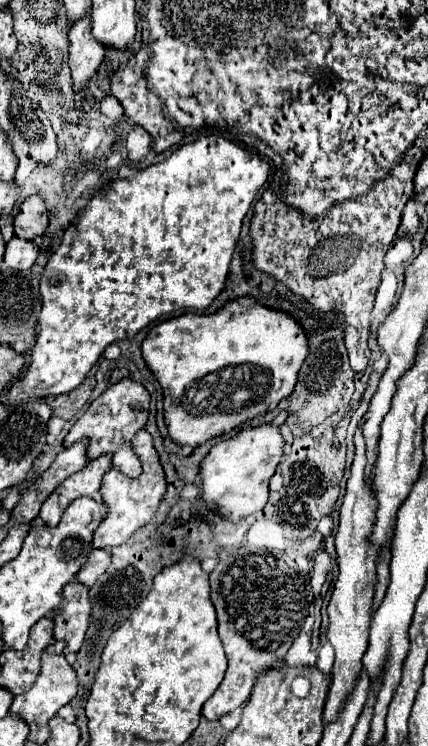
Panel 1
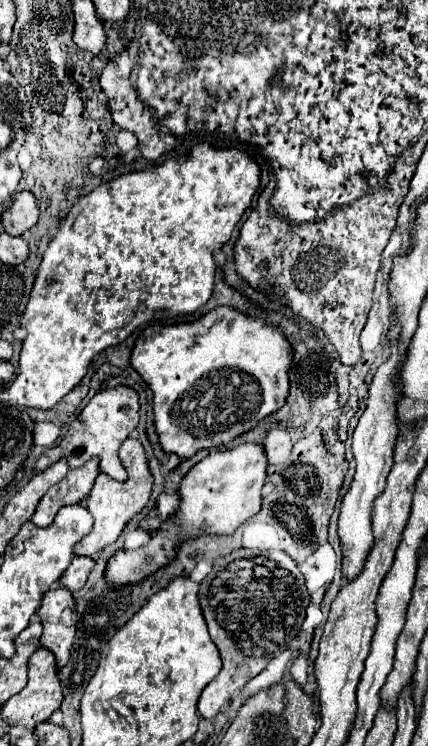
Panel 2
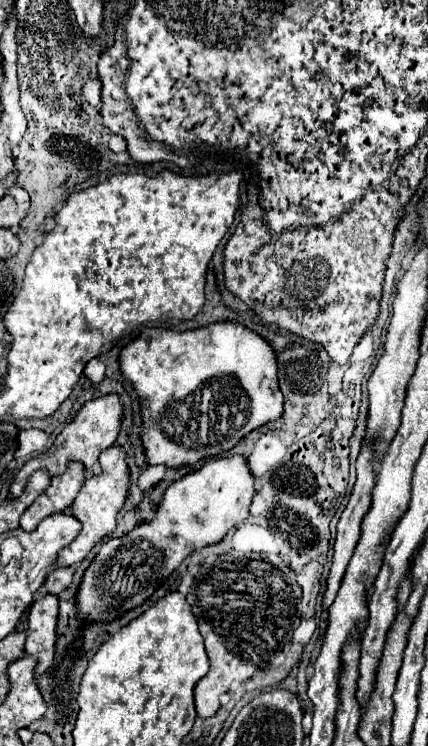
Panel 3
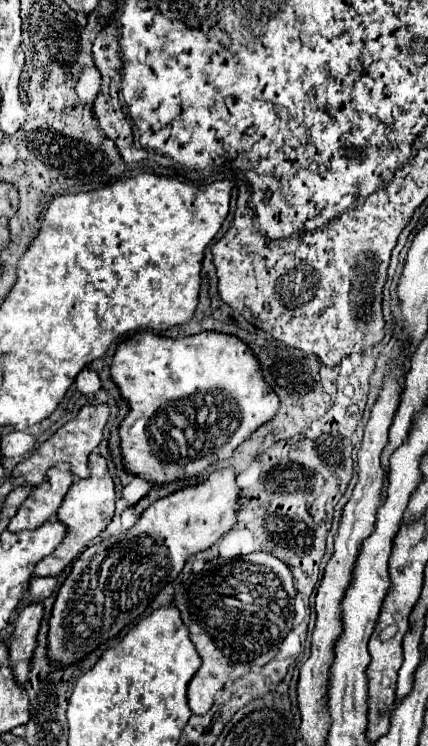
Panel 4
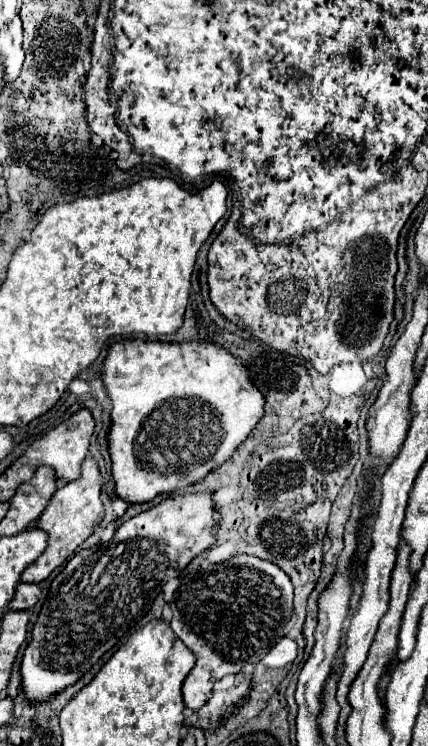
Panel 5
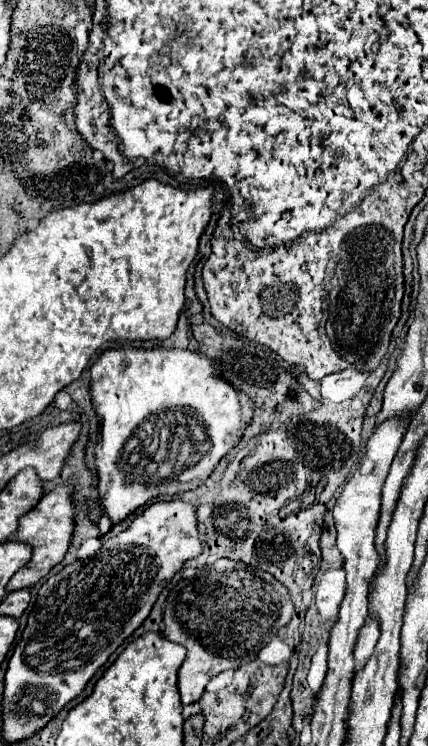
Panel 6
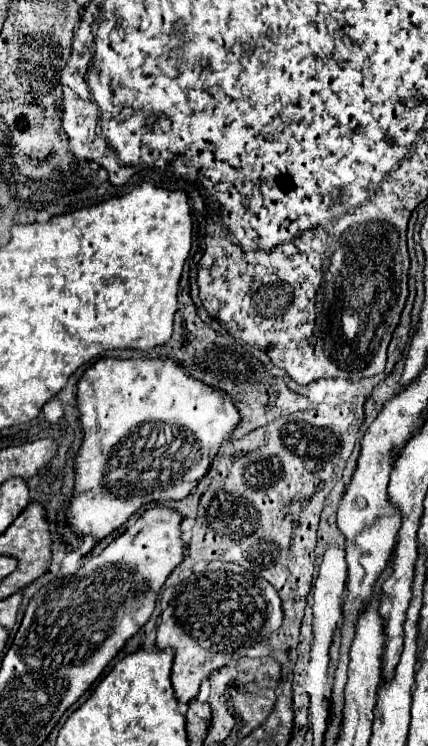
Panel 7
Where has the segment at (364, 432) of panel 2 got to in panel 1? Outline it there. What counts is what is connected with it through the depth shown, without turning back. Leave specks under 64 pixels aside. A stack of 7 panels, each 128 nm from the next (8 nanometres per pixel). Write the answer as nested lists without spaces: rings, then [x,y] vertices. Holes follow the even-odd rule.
[[[360,426],[354,436],[356,456],[350,468],[350,478],[346,484],[346,496],[340,508],[340,524],[336,532],[336,562],[338,562],[338,580],[332,592],[332,600],[328,604],[330,624],[326,630],[326,638],[332,642],[336,650],[336,662],[332,668],[332,686],[328,690],[326,706],[324,706],[324,722],[336,722],[340,710],[346,704],[346,698],[356,688],[358,678],[362,674],[362,656],[368,648],[368,630],[372,624],[372,596],[376,588],[376,552],[368,542],[372,532],[372,492],[368,492],[368,484],[364,482],[364,438],[360,434]]]

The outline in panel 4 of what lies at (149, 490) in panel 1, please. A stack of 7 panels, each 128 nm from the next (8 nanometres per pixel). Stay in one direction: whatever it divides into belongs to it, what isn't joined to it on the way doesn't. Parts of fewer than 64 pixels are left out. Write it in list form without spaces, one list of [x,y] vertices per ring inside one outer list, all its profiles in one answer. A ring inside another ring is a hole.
[[[92,452],[92,456],[88,460],[90,460],[90,470],[92,470],[90,478],[76,480],[58,510],[58,520],[62,520],[68,526],[68,536],[64,538],[64,544],[60,544],[60,548],[56,548],[56,552],[52,552],[52,556],[46,556],[44,560],[40,560],[40,564],[34,568],[36,576],[58,576],[72,560],[76,560],[86,550],[86,546],[94,538],[100,536],[100,532],[110,524],[110,520],[114,516],[116,490],[114,490],[114,480],[110,476],[106,460],[100,452]]]

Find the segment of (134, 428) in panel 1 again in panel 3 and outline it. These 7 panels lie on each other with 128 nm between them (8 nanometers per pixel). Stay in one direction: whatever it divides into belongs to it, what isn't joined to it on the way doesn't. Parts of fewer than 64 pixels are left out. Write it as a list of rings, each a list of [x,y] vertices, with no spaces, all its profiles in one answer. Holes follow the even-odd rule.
[[[106,394],[106,396],[100,396],[96,400],[86,402],[78,410],[78,414],[74,416],[74,420],[68,422],[66,428],[58,434],[58,438],[52,444],[52,448],[46,450],[46,452],[42,452],[42,454],[38,454],[38,456],[34,456],[32,460],[28,460],[22,466],[22,470],[16,474],[16,478],[12,482],[8,498],[20,496],[22,490],[26,488],[26,482],[32,476],[32,472],[36,472],[40,468],[46,468],[52,476],[56,476],[56,474],[64,472],[70,462],[80,460],[80,462],[84,462],[84,466],[86,466],[88,472],[98,474],[102,470],[100,462],[98,462],[98,456],[100,456],[102,450],[106,450],[106,448],[110,448],[110,446],[116,444],[116,438],[118,438],[118,434],[122,430],[122,414],[124,414],[124,406],[122,406],[122,400],[120,400],[118,394]]]

